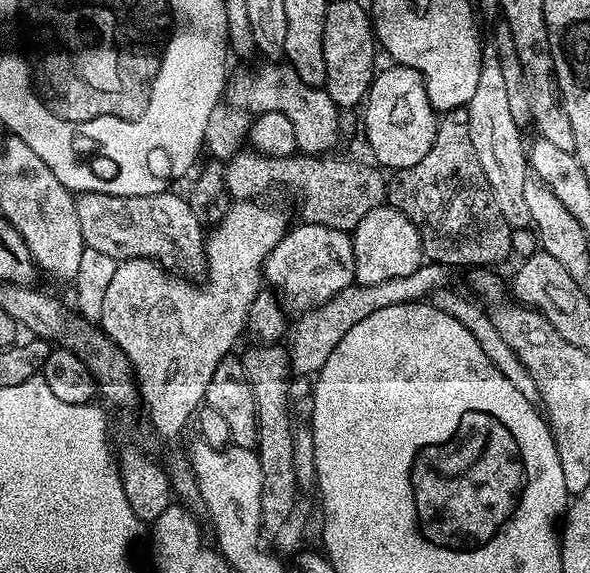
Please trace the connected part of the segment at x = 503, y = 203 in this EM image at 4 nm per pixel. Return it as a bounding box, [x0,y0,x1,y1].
[467,53,530,229]

